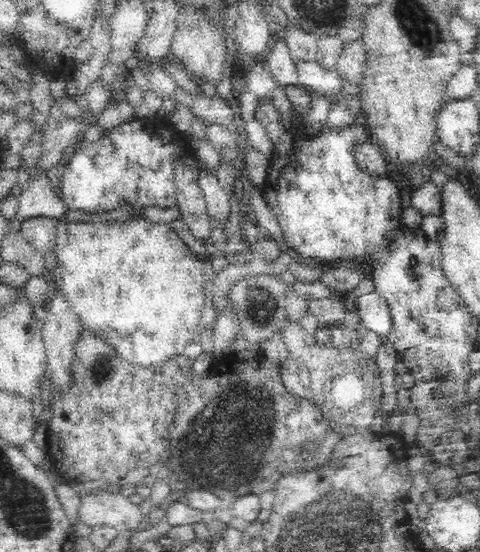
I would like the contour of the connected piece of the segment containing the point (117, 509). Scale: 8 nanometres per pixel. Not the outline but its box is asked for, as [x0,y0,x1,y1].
[78,491,143,531]

